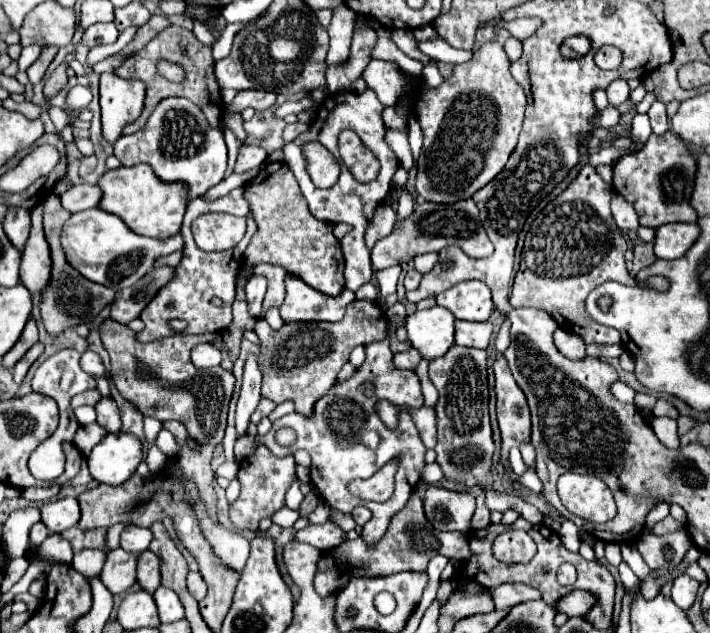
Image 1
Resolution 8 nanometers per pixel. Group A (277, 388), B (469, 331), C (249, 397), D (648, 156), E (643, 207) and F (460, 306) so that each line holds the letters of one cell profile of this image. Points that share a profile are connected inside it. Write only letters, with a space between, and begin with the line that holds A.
A
B
C
D E
F

